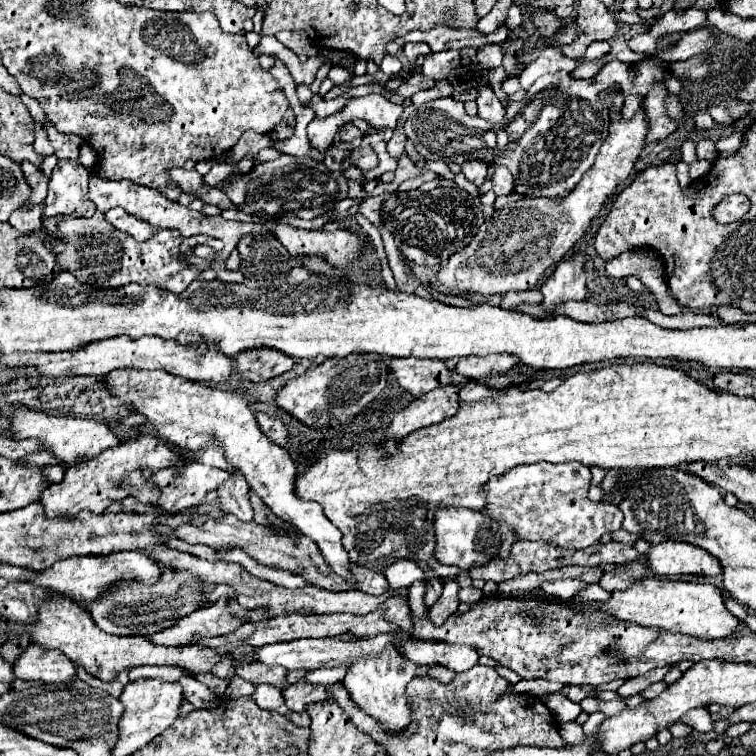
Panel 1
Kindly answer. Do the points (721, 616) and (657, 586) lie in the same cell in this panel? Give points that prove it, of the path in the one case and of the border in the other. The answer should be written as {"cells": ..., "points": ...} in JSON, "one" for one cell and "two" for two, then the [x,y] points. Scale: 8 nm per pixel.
{"cells":"one","points":[[707,618]]}

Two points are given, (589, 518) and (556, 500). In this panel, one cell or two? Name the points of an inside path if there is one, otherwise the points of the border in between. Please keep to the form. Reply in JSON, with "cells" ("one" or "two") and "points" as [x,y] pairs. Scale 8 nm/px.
{"cells":"one","points":[[587,521],[574,512]]}

